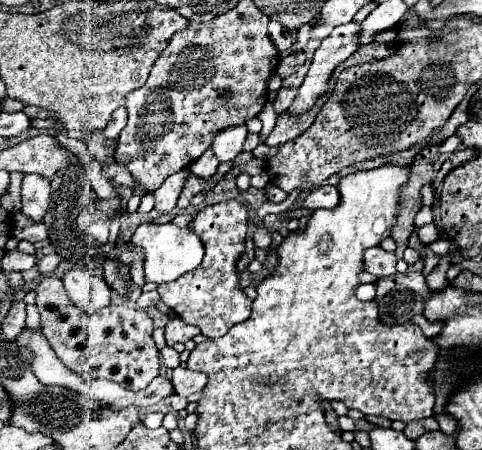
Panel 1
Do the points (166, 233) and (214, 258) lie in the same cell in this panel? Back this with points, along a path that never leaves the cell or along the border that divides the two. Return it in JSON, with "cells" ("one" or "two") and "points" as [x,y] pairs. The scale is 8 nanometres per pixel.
{"cells":"two","points":[[159,285],[178,280],[180,276],[192,272],[202,263],[205,254],[203,240],[189,225]]}

